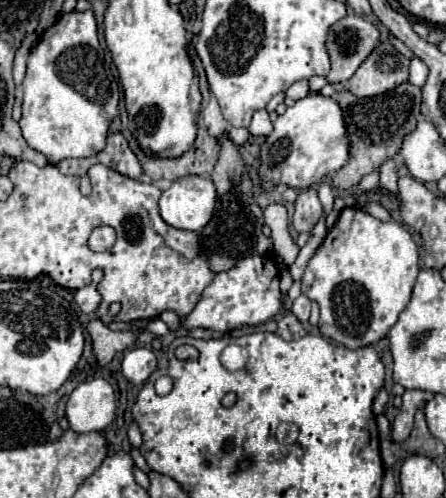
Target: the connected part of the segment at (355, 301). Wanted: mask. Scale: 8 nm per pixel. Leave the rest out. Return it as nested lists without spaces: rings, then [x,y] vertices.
[[[344,207],[302,275],[302,293],[320,305],[320,333],[348,349],[384,339],[410,301],[420,273],[418,261],[418,245],[404,223],[380,221],[362,209]]]

